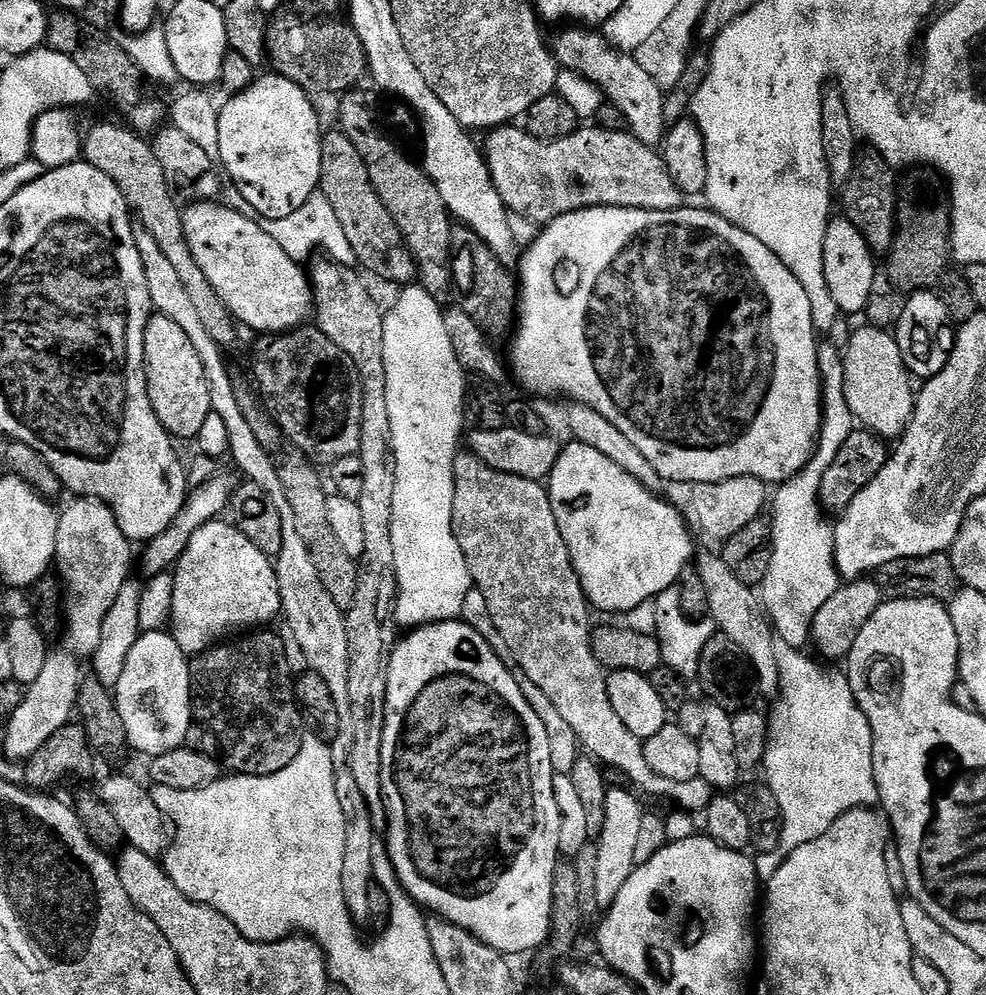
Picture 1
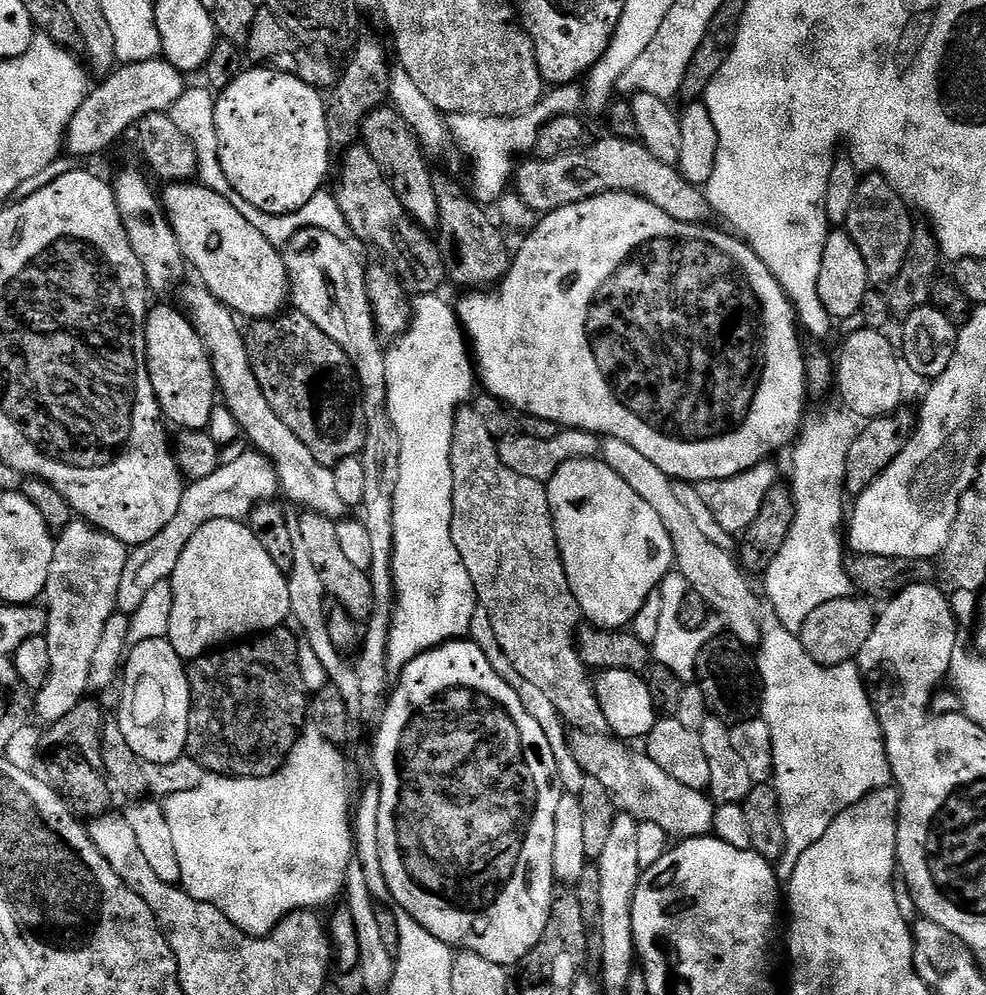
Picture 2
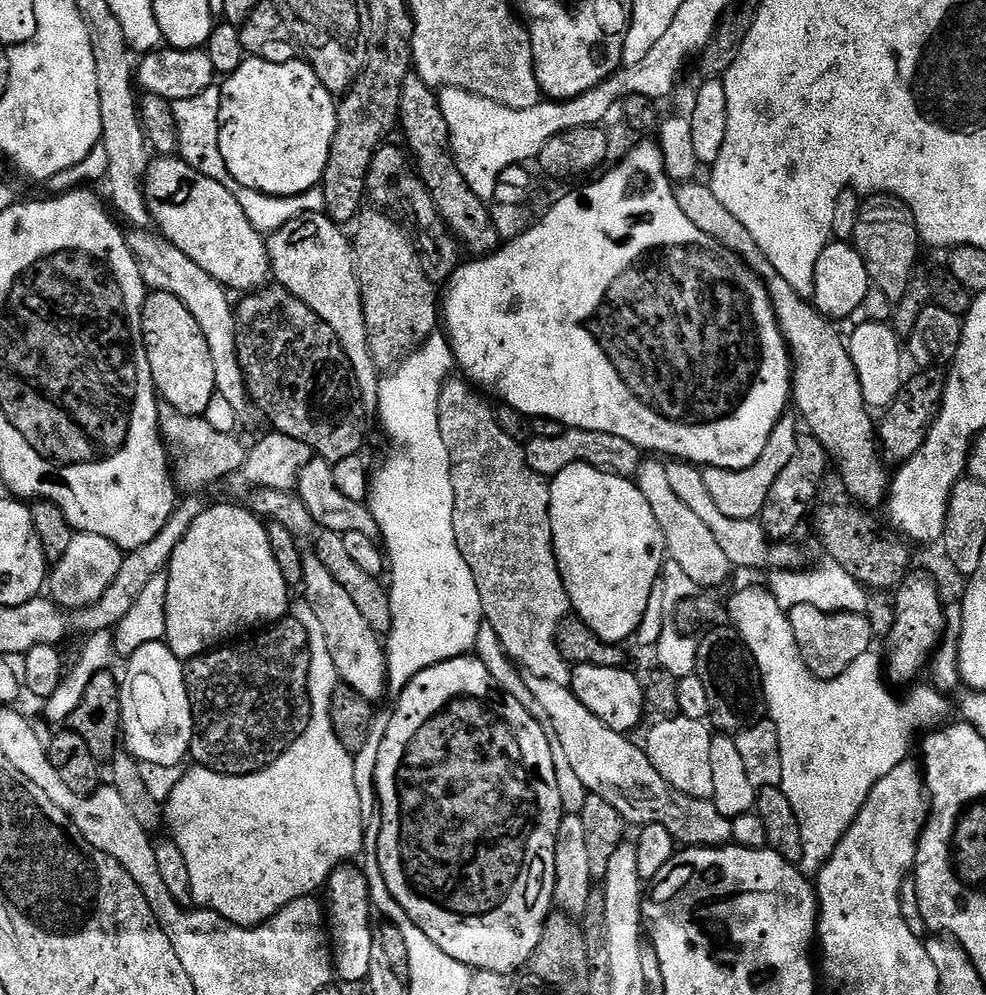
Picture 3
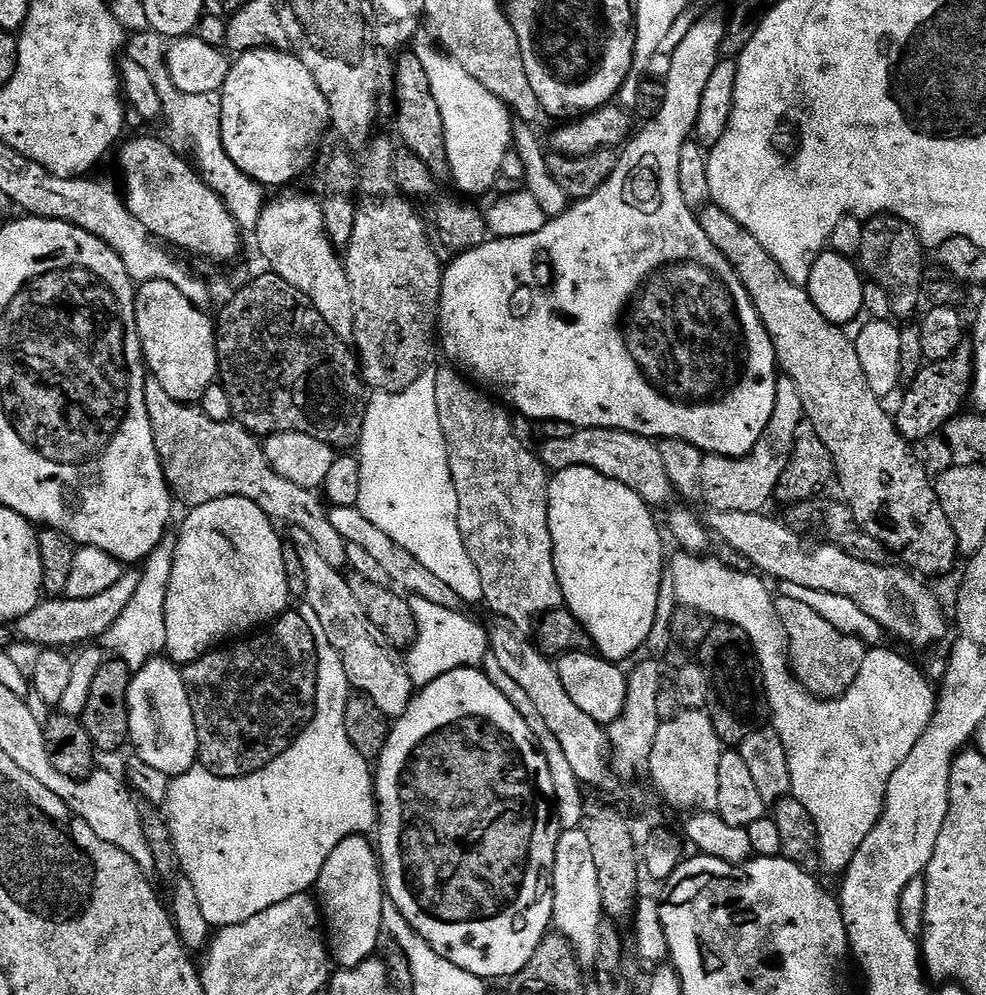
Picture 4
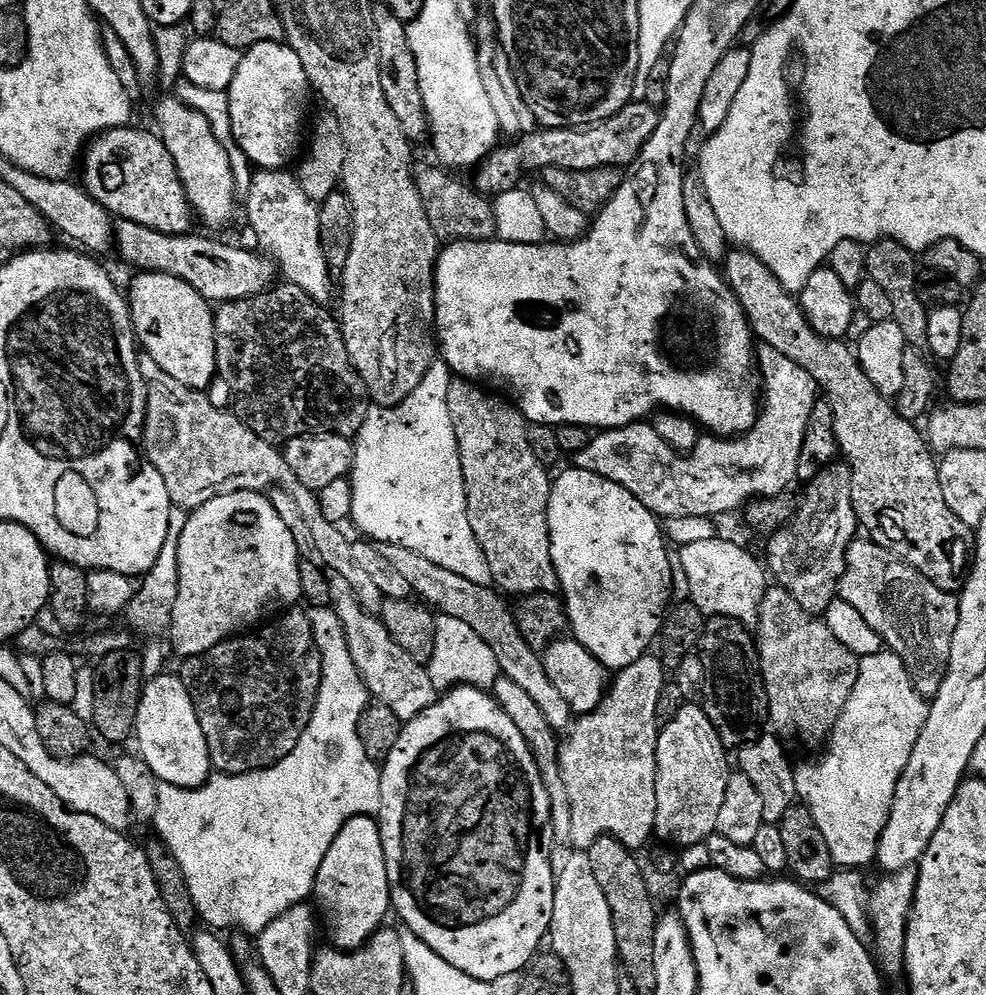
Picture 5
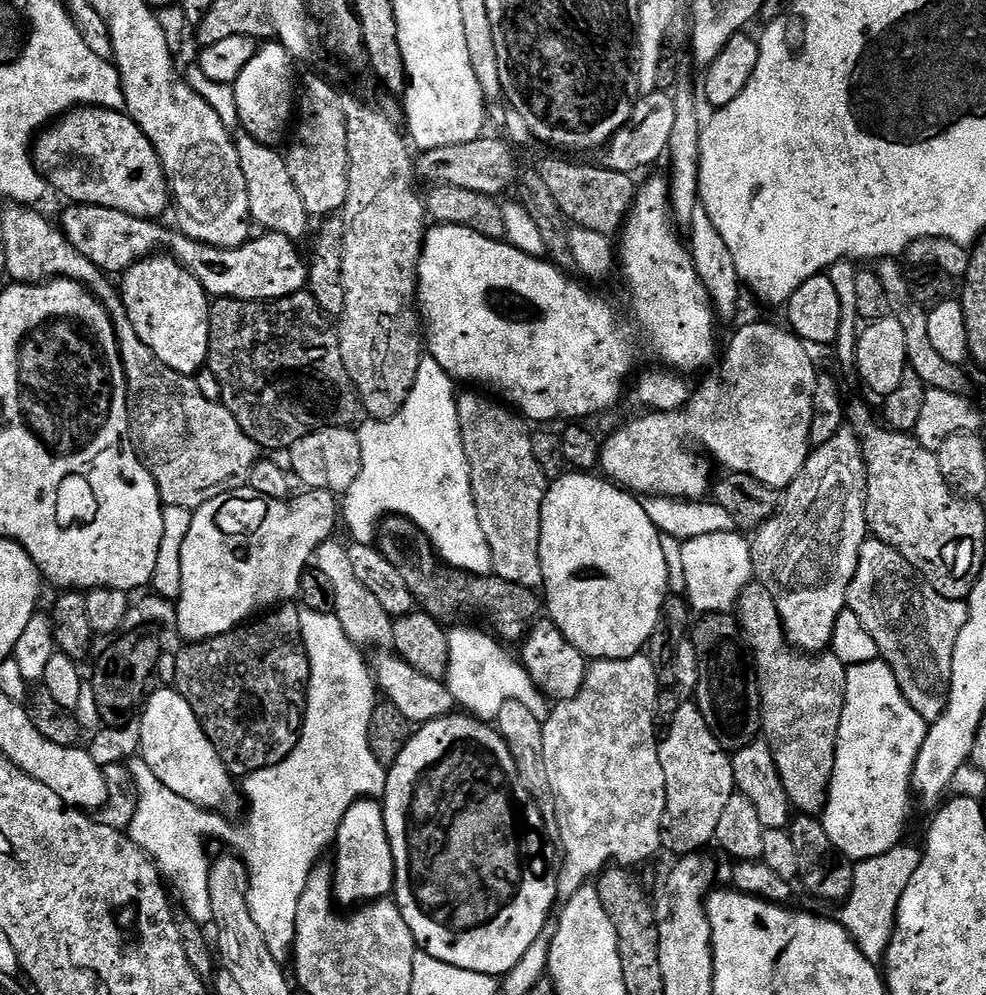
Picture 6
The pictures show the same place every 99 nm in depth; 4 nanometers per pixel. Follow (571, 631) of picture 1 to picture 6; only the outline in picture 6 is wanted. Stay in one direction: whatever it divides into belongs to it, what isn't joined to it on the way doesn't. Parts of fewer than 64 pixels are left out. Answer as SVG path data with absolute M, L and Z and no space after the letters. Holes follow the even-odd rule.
M475 391L461 395L456 401L458 406L458 422L462 442L466 450L466 458L470 466L474 506L478 510L478 522L482 526L482 534L486 534L486 542L492 555L492 572L506 582L514 582L518 586L526 586L533 590L544 587L542 574L542 502L548 492L548 481L542 474L542 466L538 466L538 458L534 458L532 432L525 417L517 414L511 407L503 403L495 404L484 396L475 396Z

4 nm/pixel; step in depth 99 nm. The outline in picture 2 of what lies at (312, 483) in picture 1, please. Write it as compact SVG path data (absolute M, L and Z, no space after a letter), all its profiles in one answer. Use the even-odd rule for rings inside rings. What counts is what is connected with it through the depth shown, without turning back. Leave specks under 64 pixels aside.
M309 510L301 511L299 517L302 526L302 542L314 562L314 567L318 570L318 578L323 582L329 597L343 608L353 620L357 622L367 621L374 606L372 577L369 573L358 570L358 566L354 566L346 558L346 553L343 552L338 539L337 521Z

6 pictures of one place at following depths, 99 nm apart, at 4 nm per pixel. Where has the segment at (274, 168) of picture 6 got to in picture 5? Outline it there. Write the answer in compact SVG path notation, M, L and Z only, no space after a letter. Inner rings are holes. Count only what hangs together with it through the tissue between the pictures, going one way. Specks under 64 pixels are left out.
M275 168L253 171L246 199L248 199L248 224L252 227L252 232L256 235L257 242L261 244L259 247L274 261L279 275L287 283L306 290L306 294L310 298L317 300L319 304L331 305L331 300L332 303L334 300L334 292L332 296L334 274L326 266L324 251L322 250L320 227L318 226L320 210L317 201L311 200L303 192L297 177L291 171L277 170Z

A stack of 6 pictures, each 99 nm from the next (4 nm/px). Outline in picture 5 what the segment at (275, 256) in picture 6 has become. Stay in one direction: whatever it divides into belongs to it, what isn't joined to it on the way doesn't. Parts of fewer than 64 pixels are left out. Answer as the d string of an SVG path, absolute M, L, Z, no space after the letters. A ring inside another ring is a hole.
M117 219L114 224L114 248L120 256L140 272L161 272L182 278L209 302L241 300L266 292L278 280L278 269L267 255L248 248L235 248L220 240L197 234L166 234L138 222Z

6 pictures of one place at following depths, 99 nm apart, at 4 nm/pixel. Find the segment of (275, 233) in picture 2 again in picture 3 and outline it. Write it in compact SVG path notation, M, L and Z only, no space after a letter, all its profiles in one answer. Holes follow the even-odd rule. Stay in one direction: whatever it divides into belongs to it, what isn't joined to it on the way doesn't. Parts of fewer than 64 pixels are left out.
M213 86L202 90L202 94L194 94L194 98L182 98L173 103L174 118L178 122L178 142L180 147L178 155L180 159L194 166L198 174L206 174L206 178L214 178L221 186L226 186L234 198L238 198L238 206L250 218L250 226L261 234L277 232L286 222L298 218L307 212L324 212L324 190L317 186L301 196L267 196L258 190L250 190L242 186L226 170L226 162L222 162L222 150L218 146L218 134L220 133L220 90Z

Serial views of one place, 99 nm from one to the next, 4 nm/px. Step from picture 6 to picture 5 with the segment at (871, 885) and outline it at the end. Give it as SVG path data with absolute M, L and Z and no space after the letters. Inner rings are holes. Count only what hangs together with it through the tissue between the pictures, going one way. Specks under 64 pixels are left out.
M915 865L904 867L898 872L882 876L876 888L876 906L872 903L872 894L866 889L864 874L857 869L839 869L832 876L815 885L816 896L834 906L854 930L856 937L866 940L870 934L870 916L877 912L880 921L876 924L876 948L874 944L874 959L881 975L890 978L900 978L904 970L905 930L908 929L908 918L912 912L913 896L916 893L918 870Z

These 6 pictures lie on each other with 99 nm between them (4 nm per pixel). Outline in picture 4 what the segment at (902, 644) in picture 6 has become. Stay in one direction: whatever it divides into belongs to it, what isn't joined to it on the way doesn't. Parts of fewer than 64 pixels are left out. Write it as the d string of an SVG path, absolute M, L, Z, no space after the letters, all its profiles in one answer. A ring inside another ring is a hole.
M712 510L707 514L709 516L706 516L706 524L714 533L715 539L717 536L722 543L729 544L742 559L749 560L753 564L751 567L757 573L763 574L765 577L773 576L776 580L785 580L785 585L788 586L797 584L806 586L810 590L822 590L850 598L874 622L878 622L878 626L887 635L889 632L890 635L897 636L902 643L909 644L912 648L928 648L943 638L944 612L940 609L939 602L919 584L921 581L911 571L905 570L903 567L900 567L901 569L888 568L889 566L881 564L862 562L846 554L835 544L827 542L821 543L821 548L800 548L801 533L792 532L779 519L771 520L770 517L764 516L765 514L760 512L717 512Z

